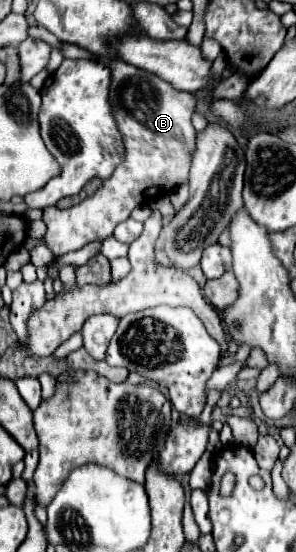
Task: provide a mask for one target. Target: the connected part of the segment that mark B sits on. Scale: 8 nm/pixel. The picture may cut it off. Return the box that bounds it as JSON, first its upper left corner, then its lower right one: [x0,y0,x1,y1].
[45,61,197,257]

